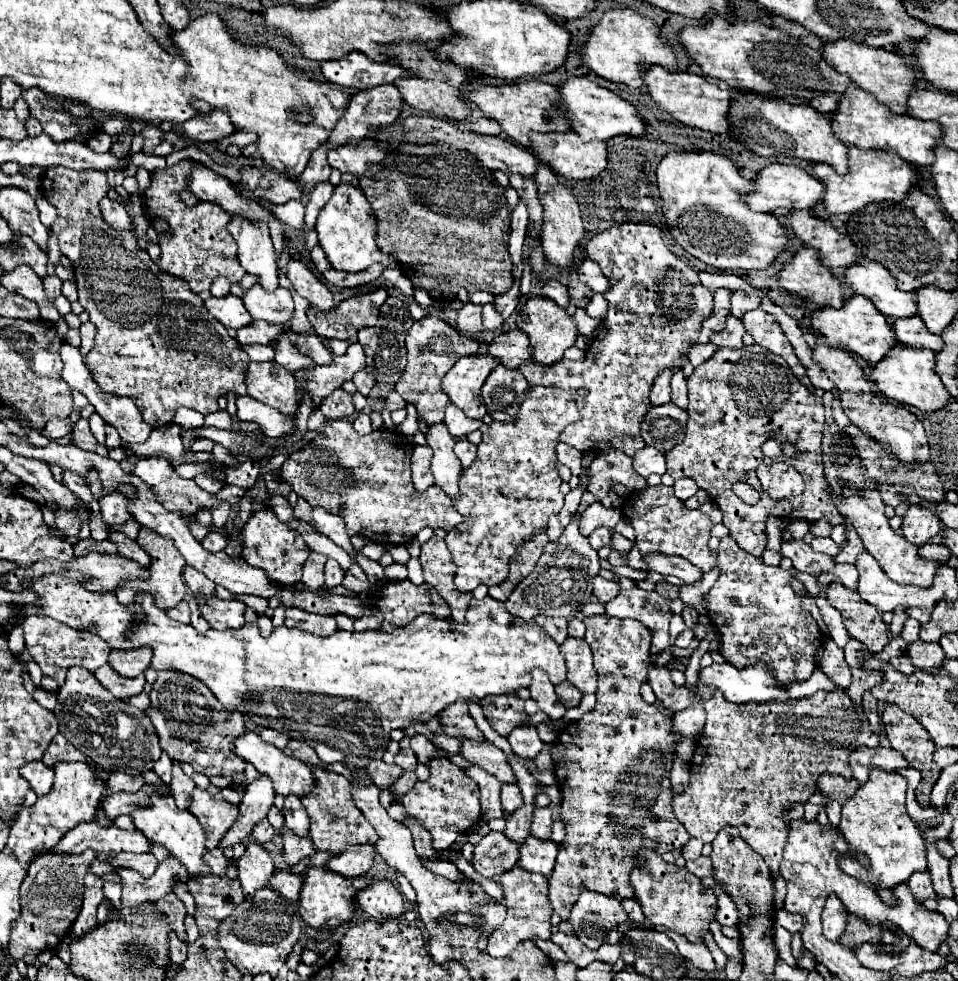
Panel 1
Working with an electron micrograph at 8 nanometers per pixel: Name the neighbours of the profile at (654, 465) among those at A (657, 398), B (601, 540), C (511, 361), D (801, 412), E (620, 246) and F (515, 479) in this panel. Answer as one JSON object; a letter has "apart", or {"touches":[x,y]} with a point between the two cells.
{"A":"apart","B":"apart","C":"apart","D":{"touches":[666,462]},"E":{"touches":[639,449]},"F":"apart"}

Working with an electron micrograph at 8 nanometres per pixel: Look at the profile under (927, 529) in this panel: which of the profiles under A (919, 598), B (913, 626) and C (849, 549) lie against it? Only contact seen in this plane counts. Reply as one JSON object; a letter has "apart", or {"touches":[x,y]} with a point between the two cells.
{"A":"apart","B":"apart","C":"apart"}

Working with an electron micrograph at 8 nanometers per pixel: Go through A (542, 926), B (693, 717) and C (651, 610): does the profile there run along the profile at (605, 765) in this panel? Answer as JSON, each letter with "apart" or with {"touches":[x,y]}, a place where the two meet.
{"A":{"touches":[548,894]},"B":{"touches":[676,730]},"C":{"touches":[637,621]}}

